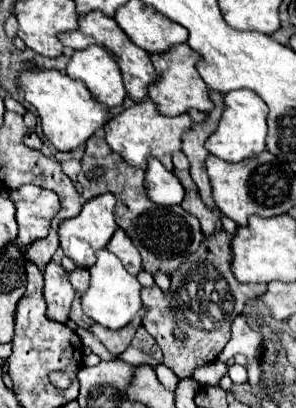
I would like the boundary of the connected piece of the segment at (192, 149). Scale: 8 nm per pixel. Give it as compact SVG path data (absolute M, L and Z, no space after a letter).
M211 92L211 100L213 100L215 108L209 112L209 120L203 122L203 124L195 124L189 132L185 132L185 136L183 136L183 154L191 162L191 178L199 188L201 200L209 208L215 208L215 200L211 196L211 184L209 184L209 178L207 178L207 172L205 172L205 160L209 156L209 152L205 150L205 140L215 132L217 122L223 114L223 94Z

